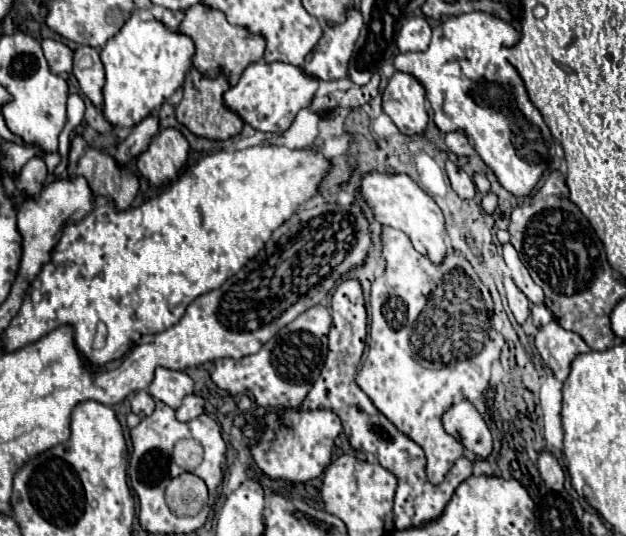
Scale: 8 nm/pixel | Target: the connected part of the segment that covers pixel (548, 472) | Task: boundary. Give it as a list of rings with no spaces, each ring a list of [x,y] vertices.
[[[541,452],[539,454],[539,462],[537,462],[537,468],[539,468],[539,474],[545,482],[547,488],[555,490],[555,492],[561,492],[563,490],[563,480],[565,480],[565,472],[561,470],[559,462],[555,460],[553,454],[549,452]]]

